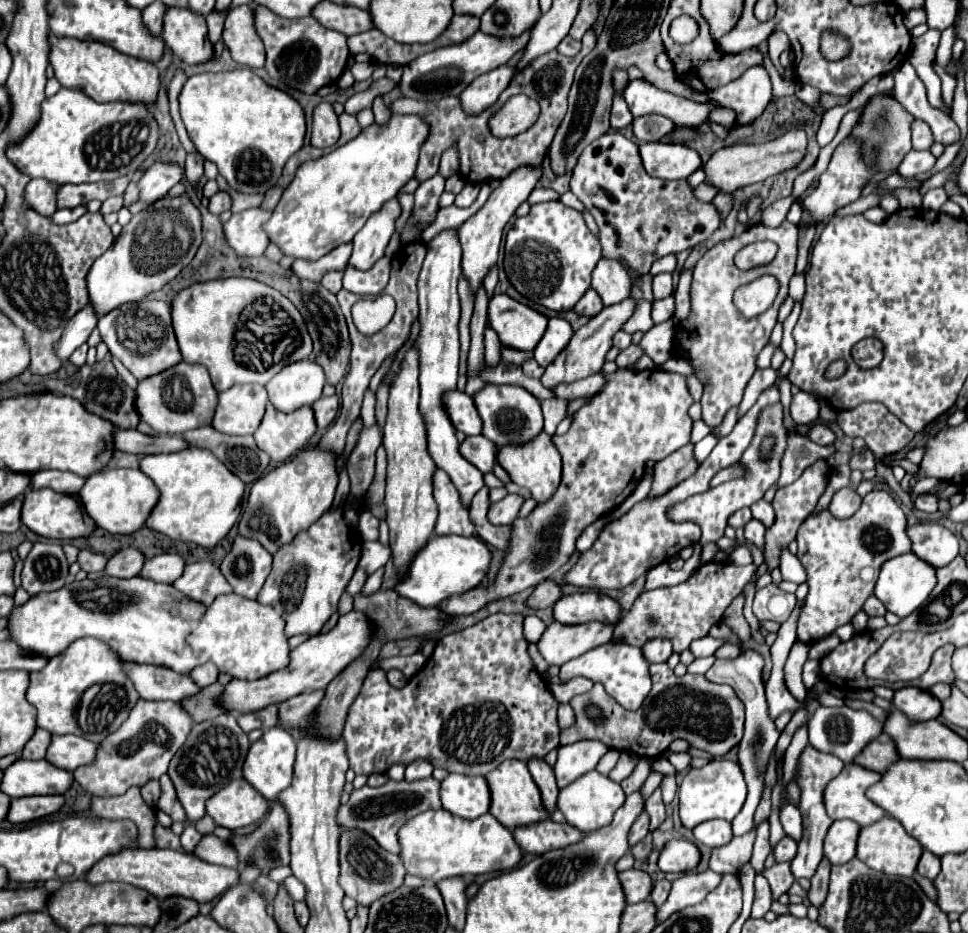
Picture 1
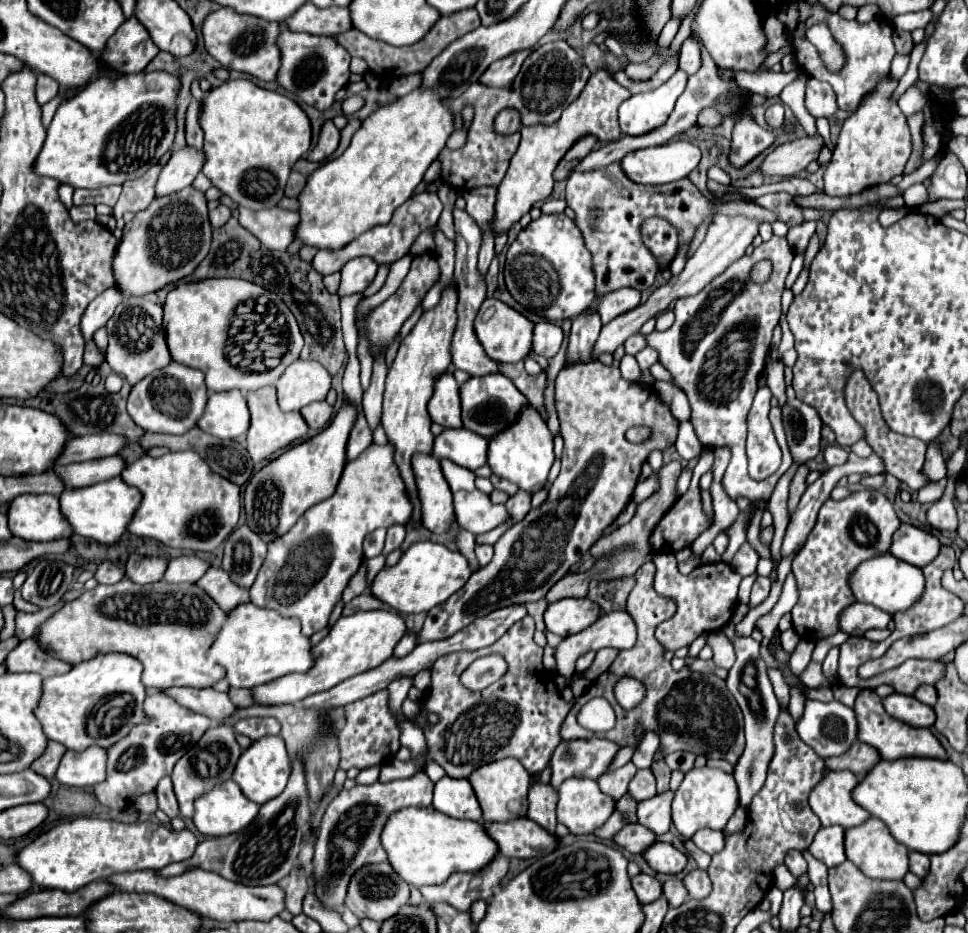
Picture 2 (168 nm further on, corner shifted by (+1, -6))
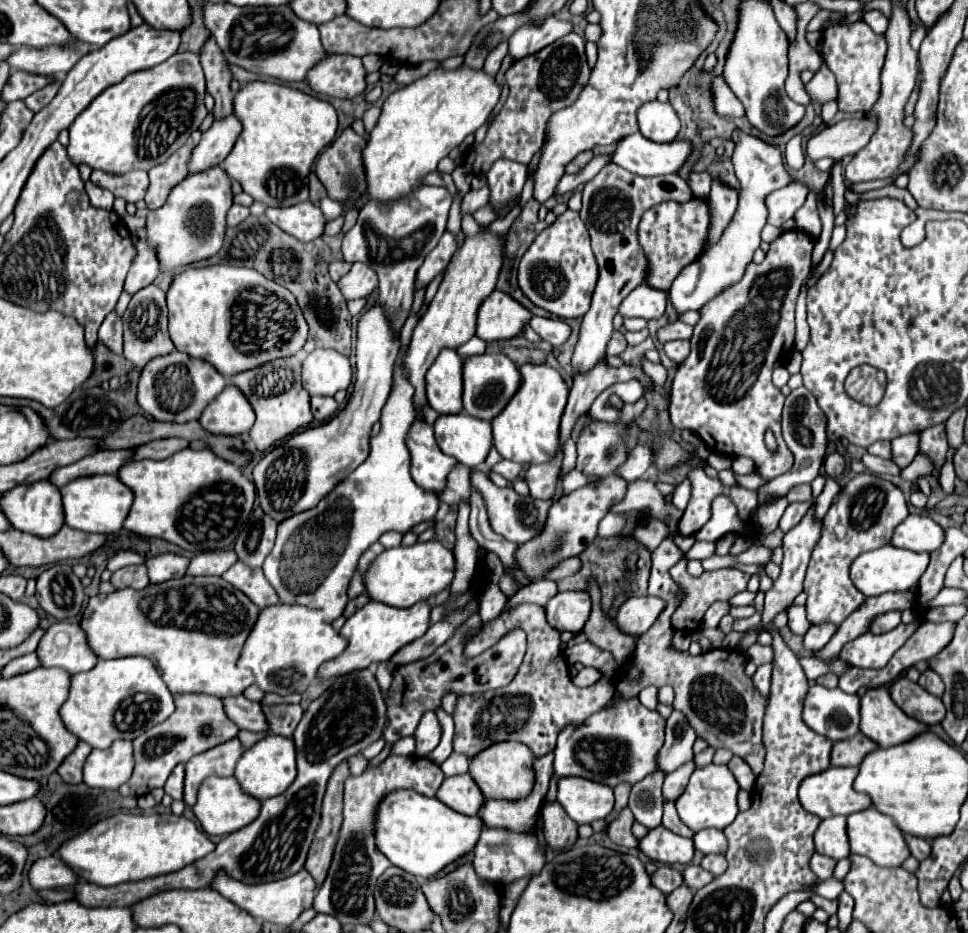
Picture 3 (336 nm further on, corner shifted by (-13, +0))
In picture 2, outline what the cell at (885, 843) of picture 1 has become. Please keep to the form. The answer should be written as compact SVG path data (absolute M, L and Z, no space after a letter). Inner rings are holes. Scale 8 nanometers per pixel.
M870 817L860 827L850 827L844 831L844 851L846 859L870 879L902 879L908 873L908 849L892 839L888 827L884 827L884 823L876 817Z

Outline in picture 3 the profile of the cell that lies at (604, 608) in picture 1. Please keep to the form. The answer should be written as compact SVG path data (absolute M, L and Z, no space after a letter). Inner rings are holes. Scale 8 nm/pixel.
M566 591L554 595L544 609L548 623L554 629L580 633L590 617L592 601L586 591Z

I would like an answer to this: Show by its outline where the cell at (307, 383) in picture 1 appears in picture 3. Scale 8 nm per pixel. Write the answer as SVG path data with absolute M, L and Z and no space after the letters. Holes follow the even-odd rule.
M314 349L302 363L302 387L310 395L334 395L340 389L348 389L352 381L352 367L348 357L334 349Z

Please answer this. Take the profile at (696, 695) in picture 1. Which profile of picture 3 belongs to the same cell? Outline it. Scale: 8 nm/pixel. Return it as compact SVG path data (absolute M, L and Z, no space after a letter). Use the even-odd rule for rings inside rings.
M674 533L662 541L662 545L652 553L652 573L648 581L648 595L662 597L666 601L666 609L654 621L654 625L642 633L636 641L634 655L626 665L622 665L614 673L614 697L608 707L616 705L618 699L638 697L644 687L664 687L670 685L676 693L674 709L682 711L682 715L690 721L690 727L696 731L700 739L704 739L710 747L720 749L726 747L734 755L742 757L754 771L754 775L762 773L764 767L764 745L762 745L762 721L764 721L764 705L766 701L758 697L750 677L744 675L746 655L736 649L712 649L702 655L690 655L688 651L680 651L672 645L674 629L670 625L670 617L674 609L684 601L686 591L674 583L670 577L670 567L682 557L682 551L674 545Z

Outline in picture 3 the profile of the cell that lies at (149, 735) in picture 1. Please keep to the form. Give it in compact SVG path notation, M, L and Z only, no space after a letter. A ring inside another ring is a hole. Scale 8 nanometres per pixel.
M182 693L174 695L176 711L170 719L166 719L160 725L154 725L154 729L146 729L146 733L138 735L134 745L134 773L132 777L118 789L122 797L142 797L148 791L156 787L164 787L168 775L178 763L186 763L192 755L198 755L206 749L212 749L224 741L230 739L230 725L232 725L232 737L238 735L238 727L230 723L222 709L220 697L210 697L202 693Z

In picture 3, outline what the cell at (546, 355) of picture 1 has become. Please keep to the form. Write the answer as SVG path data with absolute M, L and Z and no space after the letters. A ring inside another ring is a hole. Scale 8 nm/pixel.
M532 317L530 327L544 339L548 341L554 349L558 349L560 345L564 345L572 333L572 327L558 319L558 317Z

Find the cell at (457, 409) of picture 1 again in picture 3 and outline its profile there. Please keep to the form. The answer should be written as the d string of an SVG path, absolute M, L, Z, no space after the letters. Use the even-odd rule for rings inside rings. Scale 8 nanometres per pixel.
M444 349L426 373L426 397L440 415L462 413L462 367L460 355Z

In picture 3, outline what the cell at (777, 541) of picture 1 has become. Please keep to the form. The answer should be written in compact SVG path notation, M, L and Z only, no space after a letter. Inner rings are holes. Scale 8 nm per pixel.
M796 485L788 495L786 495L788 503L796 503L796 501L812 501L812 487L810 485Z

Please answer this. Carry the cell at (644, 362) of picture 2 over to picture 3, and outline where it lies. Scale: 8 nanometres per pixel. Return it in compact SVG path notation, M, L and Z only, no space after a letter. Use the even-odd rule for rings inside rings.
M668 341L668 343L664 343L664 353L676 363L680 363L688 355L688 351L690 351L690 341Z

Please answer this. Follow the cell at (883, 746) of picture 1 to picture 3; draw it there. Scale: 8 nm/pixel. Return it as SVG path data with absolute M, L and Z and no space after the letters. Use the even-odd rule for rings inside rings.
M858 733L858 735L854 735L848 741L834 743L832 765L836 765L836 767L852 767L852 765L858 767L862 763L862 759L868 753L876 751L876 749L878 749L878 745L872 739L868 739L866 735Z

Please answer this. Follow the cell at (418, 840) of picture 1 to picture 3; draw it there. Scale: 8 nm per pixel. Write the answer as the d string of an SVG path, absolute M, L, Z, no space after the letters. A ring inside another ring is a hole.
M410 789L392 791L384 797L376 815L376 845L390 859L392 865L430 879L438 875L450 863L464 859L482 833L484 825L480 817L462 815L436 797L426 797Z

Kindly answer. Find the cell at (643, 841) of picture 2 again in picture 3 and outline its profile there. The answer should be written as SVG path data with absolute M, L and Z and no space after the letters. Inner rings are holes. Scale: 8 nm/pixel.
M624 809L616 821L610 821L608 837L610 837L614 843L618 843L618 845L638 847L638 845L640 845L640 839L636 839L636 837L632 835L630 827L632 827L632 819L628 819L628 809Z

